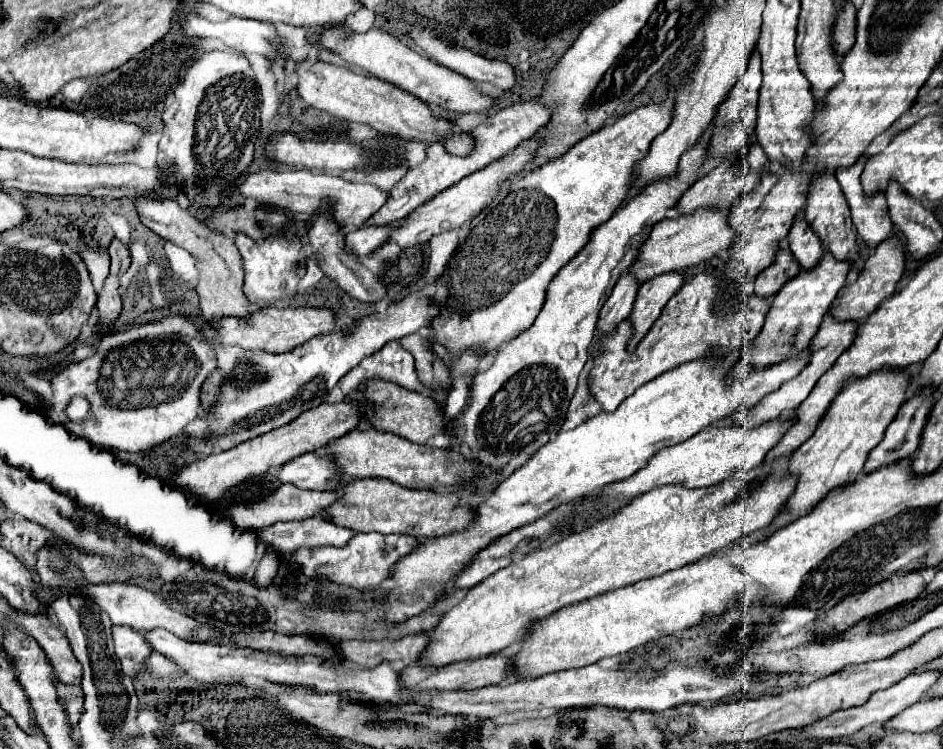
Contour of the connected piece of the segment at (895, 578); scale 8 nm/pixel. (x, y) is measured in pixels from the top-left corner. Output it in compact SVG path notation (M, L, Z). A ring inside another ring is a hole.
M914 569L914 571L904 573L904 575L892 575L890 579L884 579L882 583L872 585L868 591L856 593L856 595L848 595L846 599L842 599L840 603L836 603L836 605L834 605L830 611L826 611L824 617L816 623L816 631L818 631L818 633L830 631L830 629L846 631L850 625L858 623L858 621L864 619L864 617L872 617L872 615L876 615L876 613L884 613L886 609L892 609L894 605L900 605L902 601L910 601L910 599L918 597L924 587L926 587L926 581L924 581L920 569Z

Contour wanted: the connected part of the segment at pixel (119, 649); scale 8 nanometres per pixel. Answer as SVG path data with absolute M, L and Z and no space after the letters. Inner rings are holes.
M114 627L114 645L116 655L122 661L122 671L126 677L136 679L138 667L142 667L148 657L154 653L152 645L134 629L130 627Z

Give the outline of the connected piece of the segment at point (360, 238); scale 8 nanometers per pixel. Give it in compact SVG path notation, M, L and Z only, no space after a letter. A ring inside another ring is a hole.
M390 223L390 225L366 225L364 229L356 229L356 231L350 231L346 233L344 237L344 243L346 243L346 251L356 255L356 257L364 257L364 255L370 255L374 253L378 247L382 247L390 233L396 229L398 225L396 223Z

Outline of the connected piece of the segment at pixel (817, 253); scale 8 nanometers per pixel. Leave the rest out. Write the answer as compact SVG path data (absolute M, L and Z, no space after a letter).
M802 215L794 217L794 225L788 233L788 243L802 269L810 269L812 265L816 265L824 253L820 237L814 233L814 229L810 229Z

